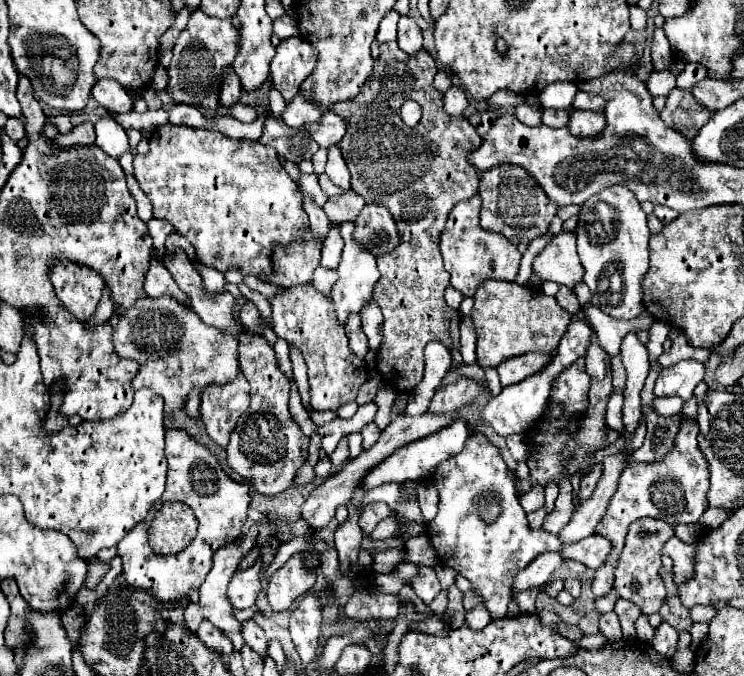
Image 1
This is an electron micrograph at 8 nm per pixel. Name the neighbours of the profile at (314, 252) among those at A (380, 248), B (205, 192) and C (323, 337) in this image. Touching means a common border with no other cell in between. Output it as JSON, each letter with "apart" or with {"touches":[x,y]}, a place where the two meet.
{"A":"apart","B":{"touches":[283,244]},"C":{"touches":[298,284]}}

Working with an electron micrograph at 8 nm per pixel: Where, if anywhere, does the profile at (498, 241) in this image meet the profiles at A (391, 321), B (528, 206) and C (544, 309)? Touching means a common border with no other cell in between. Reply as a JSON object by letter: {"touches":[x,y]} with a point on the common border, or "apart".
{"A":{"touches":[440,236]},"B":{"touches":[490,230]},"C":{"touches":[495,280]}}

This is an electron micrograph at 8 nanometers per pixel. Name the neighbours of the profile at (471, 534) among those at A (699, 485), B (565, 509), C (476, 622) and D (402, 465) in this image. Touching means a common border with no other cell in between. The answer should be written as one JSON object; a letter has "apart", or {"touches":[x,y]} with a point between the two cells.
{"A":{"touches":[610,547]},"B":{"touches":[549,532]},"C":{"touches":[487,609]},"D":{"touches":[449,457]}}

